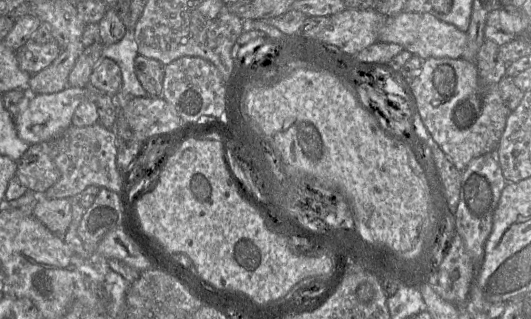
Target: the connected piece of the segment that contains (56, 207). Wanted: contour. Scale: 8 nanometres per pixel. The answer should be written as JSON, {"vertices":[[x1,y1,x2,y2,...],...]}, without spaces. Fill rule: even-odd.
{"vertices":[[39,198,33,205,33,216,53,234,63,237,72,219,72,199]]}

